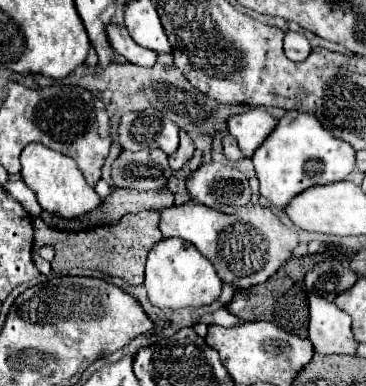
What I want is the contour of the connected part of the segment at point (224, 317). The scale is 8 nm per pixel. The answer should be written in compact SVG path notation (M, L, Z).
M218 308L216 312L212 314L204 314L198 318L198 322L204 322L204 324L220 324L220 326L236 326L236 324L244 324L242 318L230 314L226 308Z

